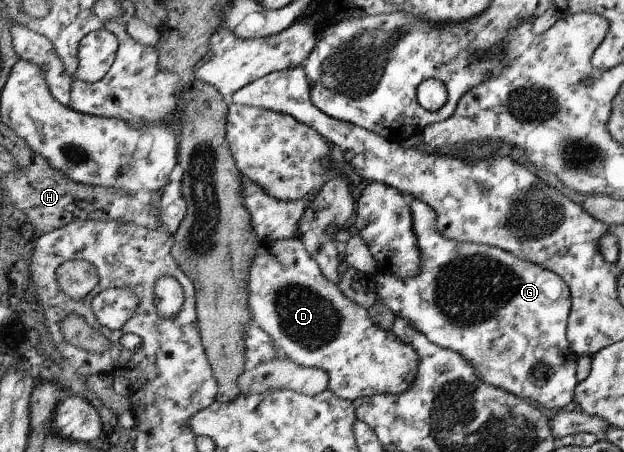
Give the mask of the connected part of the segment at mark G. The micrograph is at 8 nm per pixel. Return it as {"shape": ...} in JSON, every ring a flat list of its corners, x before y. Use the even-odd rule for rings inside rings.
{"shape":[[417,198,410,199,411,208,413,210,414,233,418,237,418,247,422,251,422,270,413,276,413,278,397,278,391,274,375,273,376,292,378,300,381,301,387,308,390,308,396,316,406,319,415,327,415,330,426,335,432,343,449,350,454,350,457,354,462,354,462,357,469,360,474,365,474,370,483,382,489,386,501,387,501,390,506,390,509,394,514,394,519,398,527,398,528,401,536,402,544,406,544,408,563,408,575,398,575,389,578,388,579,380,575,376,577,372,577,357,578,355,570,348,570,343,567,340,567,325,569,314,571,314,571,294,568,284,554,271,547,270,546,267,539,266,534,262,524,261,520,258,515,258,514,254,500,249,499,247,473,244,472,242,457,242,445,238,439,234,437,225,437,211,434,207,429,206,426,202,421,202]]}

